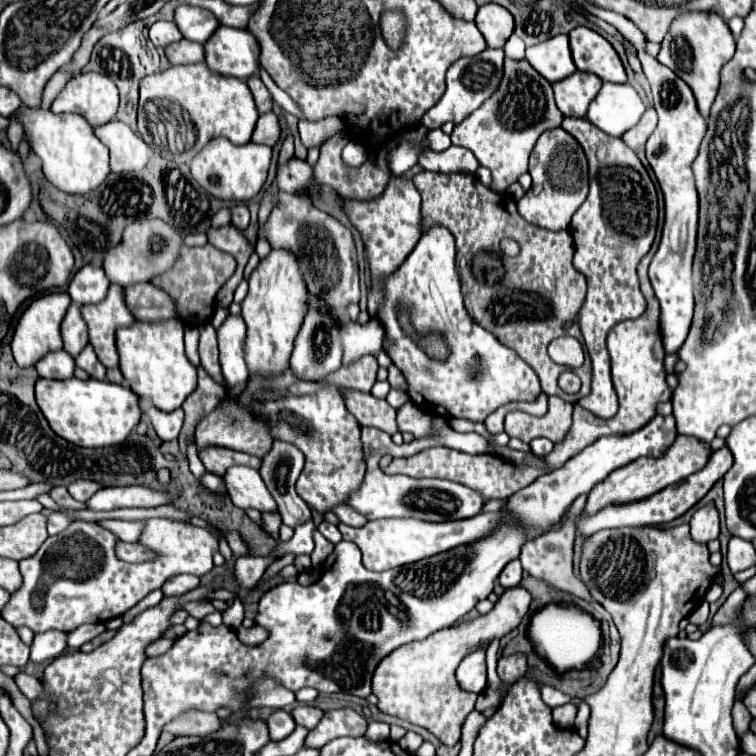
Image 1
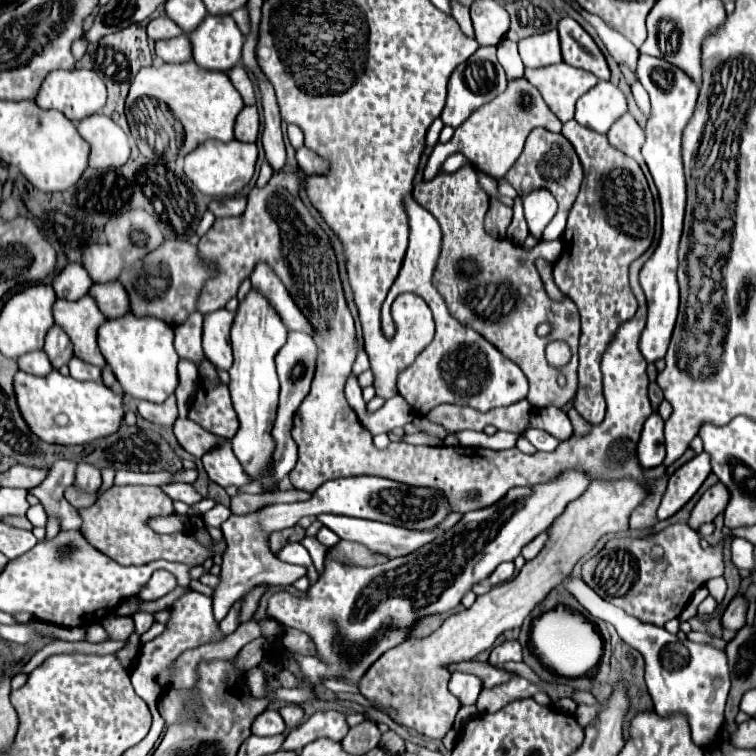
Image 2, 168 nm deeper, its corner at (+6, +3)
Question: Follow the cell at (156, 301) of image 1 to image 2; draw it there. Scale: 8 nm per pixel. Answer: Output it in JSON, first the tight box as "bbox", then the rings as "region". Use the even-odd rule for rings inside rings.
{"bbox":[89,282,131,318],"region":[[[119,282],[93,284],[89,294],[99,302],[99,308],[107,318],[121,318],[131,312],[131,302],[127,302],[127,290],[119,286]]]}

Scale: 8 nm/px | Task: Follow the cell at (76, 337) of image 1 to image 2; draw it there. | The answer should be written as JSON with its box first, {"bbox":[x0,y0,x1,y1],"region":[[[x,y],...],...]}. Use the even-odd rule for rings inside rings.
{"bbox":[43,326,73,370],"region":[[[51,326],[51,330],[47,332],[43,350],[49,354],[49,360],[55,370],[59,370],[63,364],[67,364],[73,356],[71,340],[67,338],[67,334],[63,334],[63,330],[59,330],[59,326]]]}

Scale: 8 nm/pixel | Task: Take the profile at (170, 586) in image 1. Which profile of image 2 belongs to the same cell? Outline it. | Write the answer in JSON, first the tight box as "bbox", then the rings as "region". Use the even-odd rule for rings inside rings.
{"bbox":[139,570,177,600],"region":[[[157,570],[151,580],[147,582],[147,586],[143,586],[143,590],[139,592],[141,600],[157,600],[165,594],[169,594],[171,590],[177,588],[177,580],[171,572],[167,570]]]}

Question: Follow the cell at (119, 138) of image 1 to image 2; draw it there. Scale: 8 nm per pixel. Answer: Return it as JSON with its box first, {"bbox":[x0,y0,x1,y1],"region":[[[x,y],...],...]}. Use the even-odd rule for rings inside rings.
{"bbox":[77,114,131,168],"region":[[[105,114],[83,118],[77,130],[91,144],[91,168],[119,168],[129,160],[131,148],[127,134]]]}

